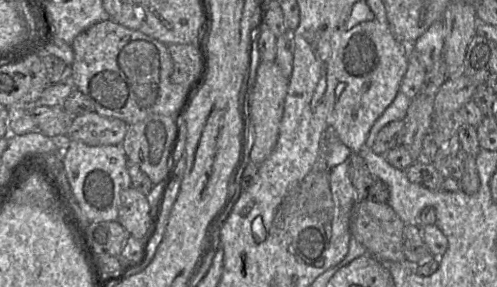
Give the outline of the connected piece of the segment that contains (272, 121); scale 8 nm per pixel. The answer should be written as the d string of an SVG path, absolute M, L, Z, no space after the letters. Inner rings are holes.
M261 61L257 68L254 88L249 101L249 111L254 126L254 140L250 160L257 165L263 163L273 152L279 136L288 89L286 78L275 61Z

